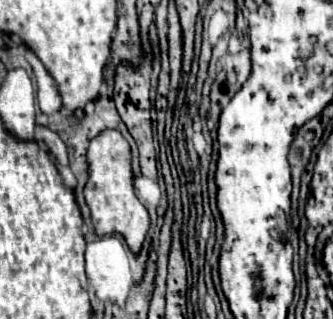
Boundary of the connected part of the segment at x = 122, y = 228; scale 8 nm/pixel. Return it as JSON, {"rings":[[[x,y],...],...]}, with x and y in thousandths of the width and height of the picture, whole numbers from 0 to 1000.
{"rings":[[[318,404],[318,417],[300,417],[282,442],[270,442],[264,505],[270,505],[270,561],[252,586],[252,611],[276,668],[276,705],[288,737],[360,730],[390,787],[414,799],[450,712],[450,680],[432,643],[414,630],[396,580],[402,567],[396,480],[384,442],[354,411]]]}

